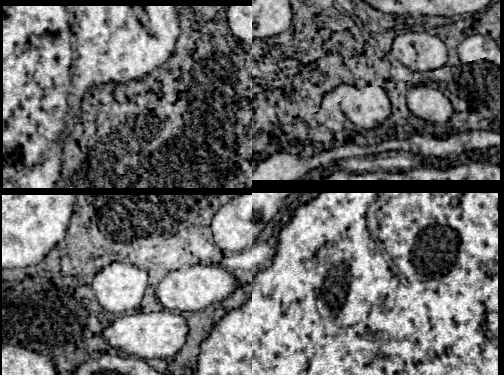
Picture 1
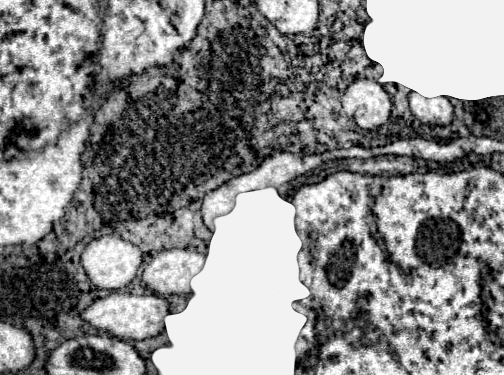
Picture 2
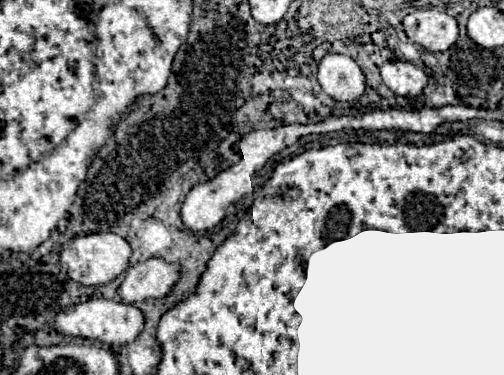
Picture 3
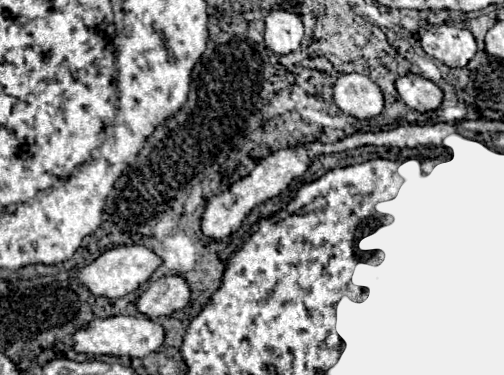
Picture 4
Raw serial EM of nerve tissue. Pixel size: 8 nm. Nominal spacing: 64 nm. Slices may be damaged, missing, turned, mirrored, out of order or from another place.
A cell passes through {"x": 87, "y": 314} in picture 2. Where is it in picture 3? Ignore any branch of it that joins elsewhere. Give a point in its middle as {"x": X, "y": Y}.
{"x": 117, "y": 323}

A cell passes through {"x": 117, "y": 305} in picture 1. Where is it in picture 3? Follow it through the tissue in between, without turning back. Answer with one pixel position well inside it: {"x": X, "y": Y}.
{"x": 93, "y": 259}

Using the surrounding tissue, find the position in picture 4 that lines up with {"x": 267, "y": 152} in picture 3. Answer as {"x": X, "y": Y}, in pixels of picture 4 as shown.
{"x": 290, "y": 176}

